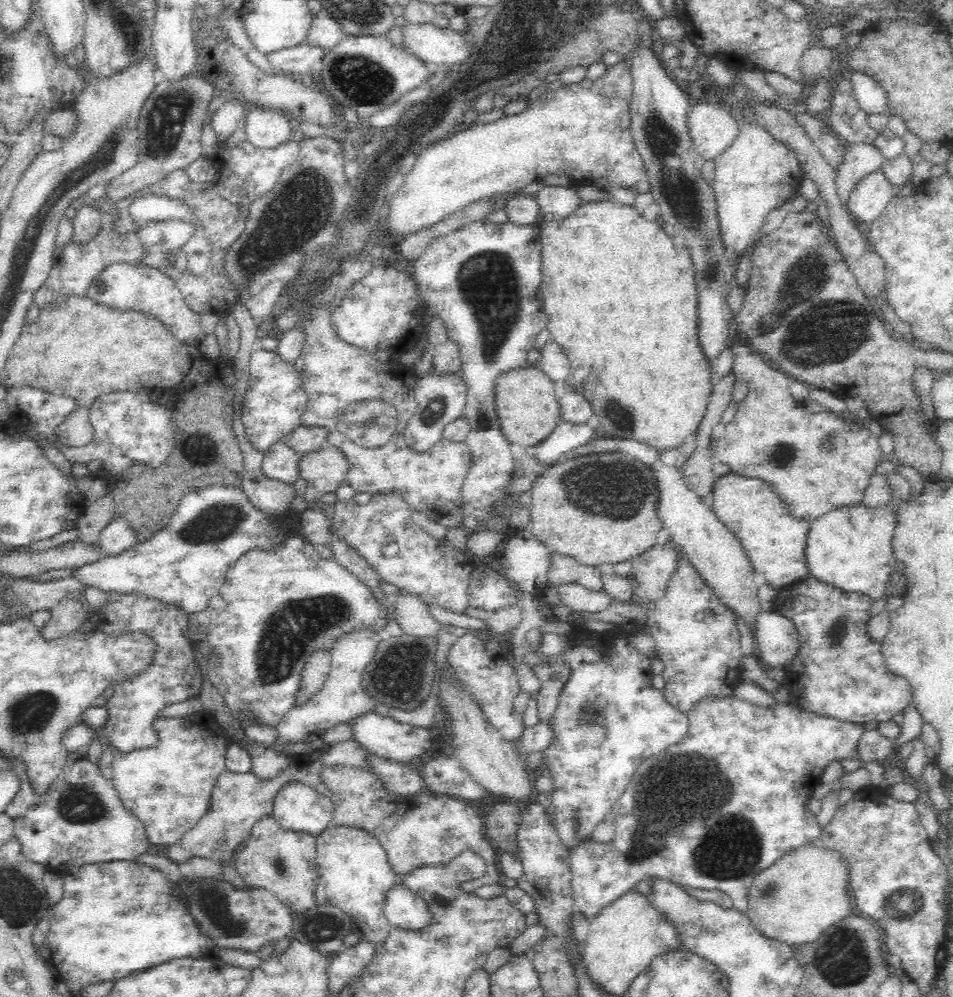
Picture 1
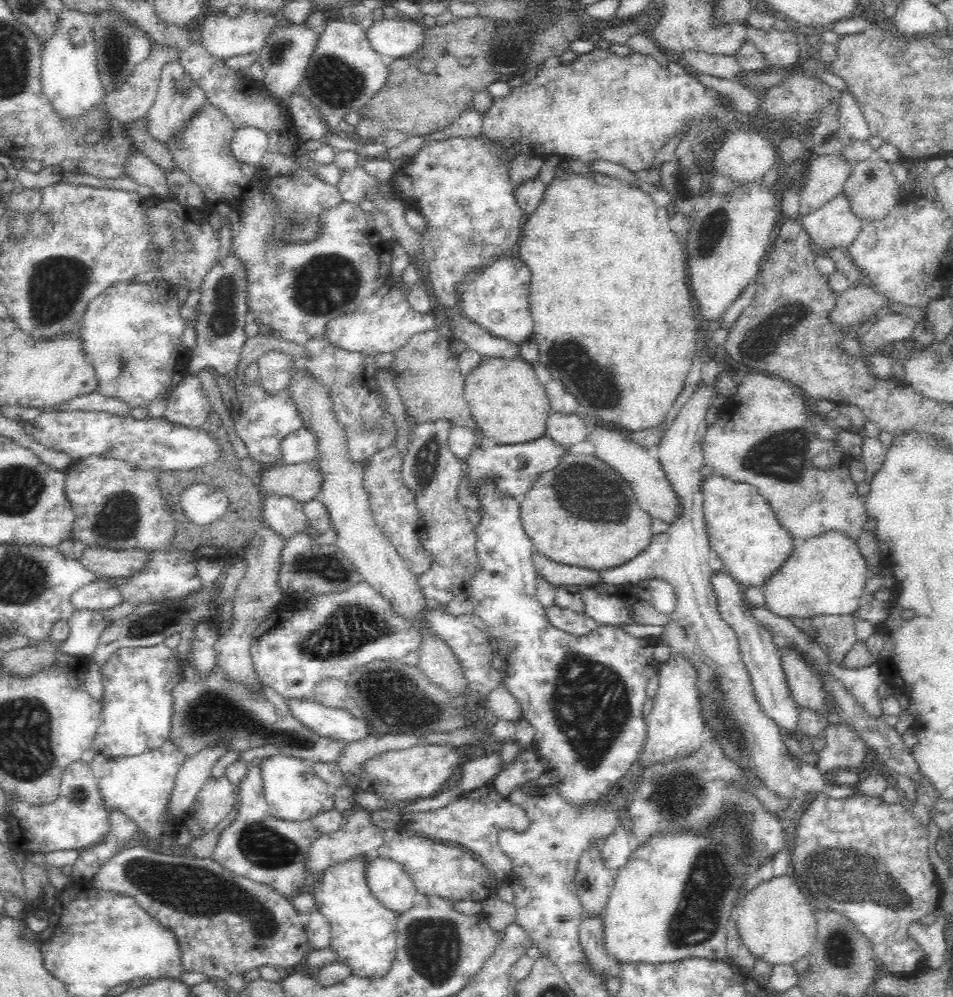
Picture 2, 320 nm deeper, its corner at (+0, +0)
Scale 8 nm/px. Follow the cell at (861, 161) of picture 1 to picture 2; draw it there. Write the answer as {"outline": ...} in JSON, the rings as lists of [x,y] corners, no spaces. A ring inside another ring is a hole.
{"outline":[[[839,150],[818,154],[808,164],[806,182],[800,190],[800,215],[820,208],[826,201],[843,192],[856,161],[844,156]]]}

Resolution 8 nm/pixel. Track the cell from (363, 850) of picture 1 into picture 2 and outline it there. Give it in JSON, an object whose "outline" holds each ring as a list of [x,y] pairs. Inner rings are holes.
{"outline":[[[364,852],[332,862],[320,872],[312,892],[316,910],[330,923],[331,948],[338,951],[338,961],[350,964],[353,974],[368,978],[389,972],[397,946],[396,913],[380,903],[367,881],[368,867],[376,858],[376,853]]]}

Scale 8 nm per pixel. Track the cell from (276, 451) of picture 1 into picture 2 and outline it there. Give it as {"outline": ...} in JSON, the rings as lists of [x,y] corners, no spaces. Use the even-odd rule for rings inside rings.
{"outline":[[[282,493],[261,494],[264,502],[263,518],[276,533],[290,537],[298,532],[309,532],[306,530],[308,523],[304,510],[305,504]]]}

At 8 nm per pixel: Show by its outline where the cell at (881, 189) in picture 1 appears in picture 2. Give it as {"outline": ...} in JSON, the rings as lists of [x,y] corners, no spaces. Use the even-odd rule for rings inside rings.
{"outline":[[[840,192],[834,198],[826,201],[820,208],[812,210],[808,214],[800,217],[803,227],[810,233],[811,240],[819,253],[827,253],[831,247],[846,247],[858,236],[866,220],[853,209],[851,198]]]}

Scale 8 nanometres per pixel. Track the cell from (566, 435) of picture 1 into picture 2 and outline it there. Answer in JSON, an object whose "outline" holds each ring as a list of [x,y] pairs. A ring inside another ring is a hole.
{"outline":[[[544,434],[540,438],[532,439],[532,442],[504,443],[491,447],[475,446],[467,458],[467,473],[464,480],[469,481],[474,491],[474,482],[478,481],[485,473],[490,473],[496,477],[498,487],[514,497],[522,497],[527,494],[540,478],[540,476],[550,470],[553,470],[560,464],[566,455],[570,452],[579,451],[578,447],[572,447],[569,451],[566,446],[552,440],[552,437]]]}

